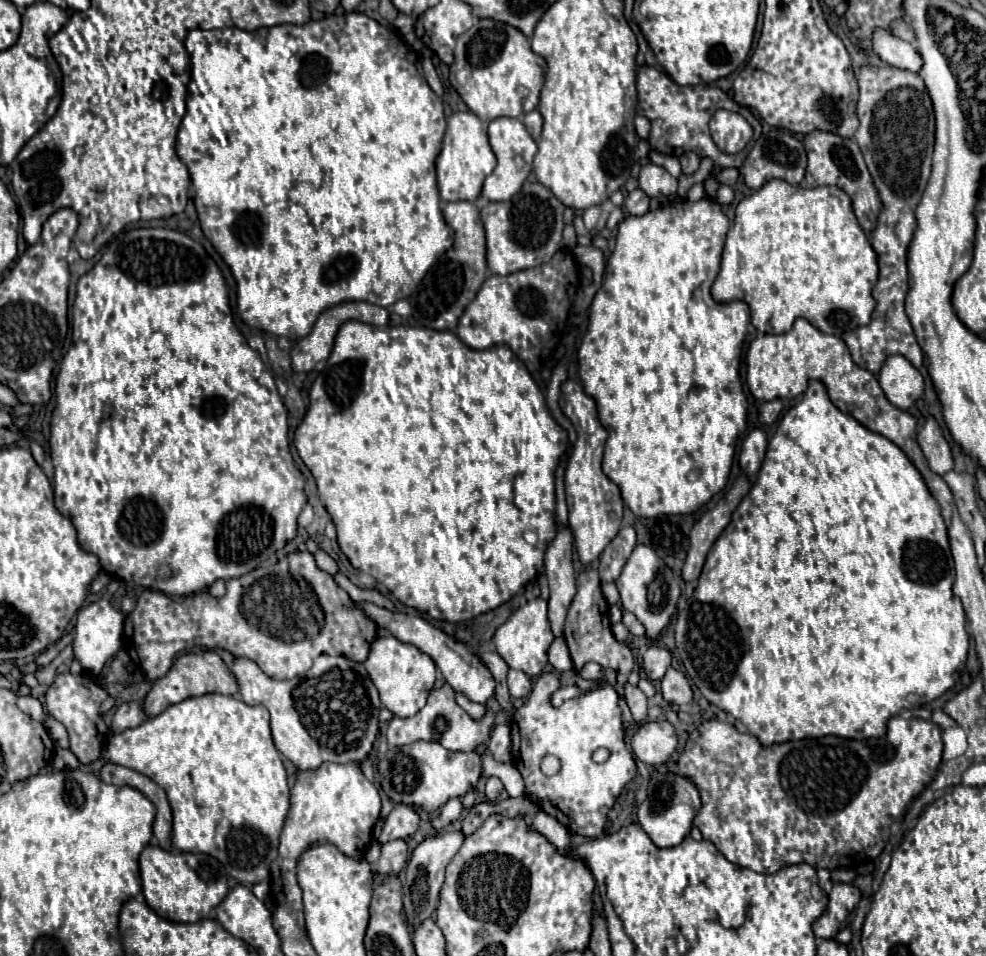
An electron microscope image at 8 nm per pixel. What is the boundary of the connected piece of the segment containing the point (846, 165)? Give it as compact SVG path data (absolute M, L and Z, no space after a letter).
M814 130L804 136L804 148L808 154L808 166L806 166L806 178L804 178L806 186L816 188L816 186L828 184L828 186L842 188L852 200L852 208L858 218L858 224L864 230L868 230L866 234L870 234L870 230L874 230L874 226L876 226L876 216L882 210L882 202L878 198L878 192L874 190L870 172L866 168L866 162L862 158L862 152L860 152L856 140L852 140L852 138L848 140L848 138L842 138L832 132Z

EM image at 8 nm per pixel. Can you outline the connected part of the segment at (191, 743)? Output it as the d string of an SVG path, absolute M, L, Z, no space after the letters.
M204 694L204 696L198 696L198 698L186 698L178 704L172 704L168 706L160 716L156 718L148 718L144 720L140 726L136 728L130 728L122 734L114 734L106 740L106 746L104 746L104 758L114 762L114 764L120 764L120 766L126 766L126 768L132 768L140 774L146 774L150 780L158 782L158 786L162 786L168 794L168 800L170 800L170 806L172 806L172 814L174 814L174 830L172 830L172 844L176 850L180 852L192 852L192 854L208 854L208 856L214 856L218 862L222 862L226 866L226 872L236 878L238 882L242 884L260 884L262 880L268 878L270 874L270 864L276 860L278 856L278 838L280 838L280 832L282 832L282 826L284 826L284 820L286 820L286 814L290 810L290 788L288 788L288 776L286 776L286 768L282 764L282 758L280 758L280 752L276 750L274 742L272 742L272 734L270 734L270 714L264 706L248 706L246 702L238 700L236 696L224 696L224 694Z

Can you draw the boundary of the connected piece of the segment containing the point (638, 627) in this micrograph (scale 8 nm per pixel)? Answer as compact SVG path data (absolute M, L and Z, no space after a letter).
M624 612L624 616L622 616L622 624L630 630L630 634L634 634L634 636L642 636L644 634L644 630L642 630L642 624L630 614L630 612Z

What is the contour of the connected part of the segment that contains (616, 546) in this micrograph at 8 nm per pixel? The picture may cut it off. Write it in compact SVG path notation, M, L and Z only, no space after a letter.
M624 526L618 532L618 536L600 554L598 572L600 572L602 582L616 582L618 580L634 546L636 546L636 532L632 526Z

